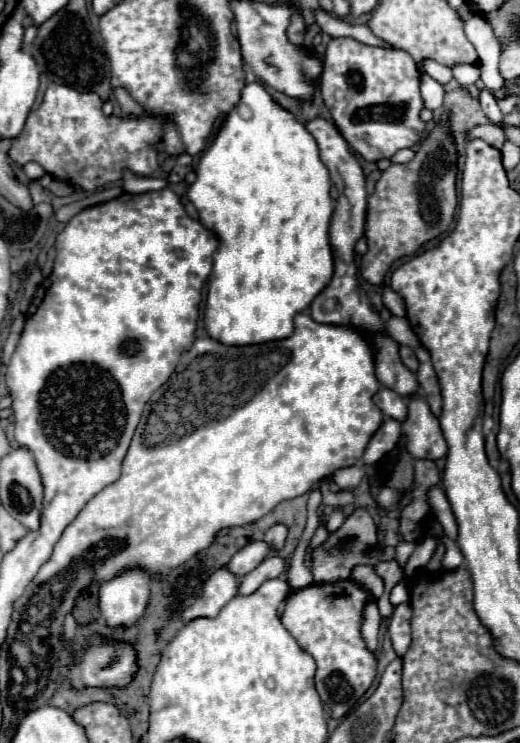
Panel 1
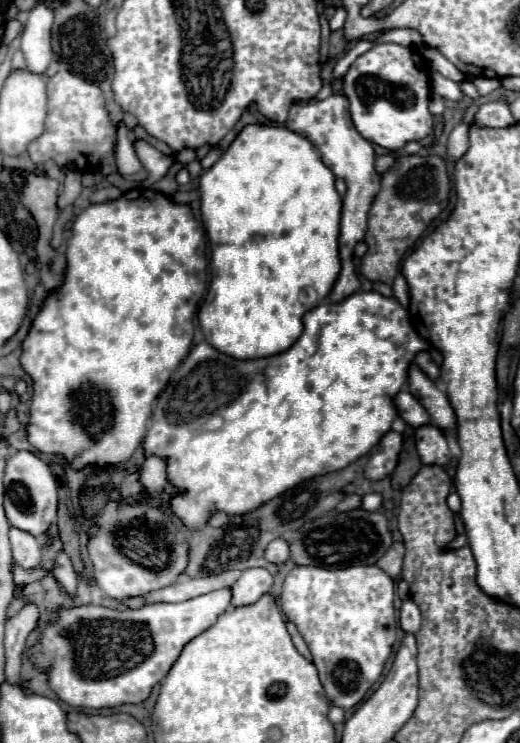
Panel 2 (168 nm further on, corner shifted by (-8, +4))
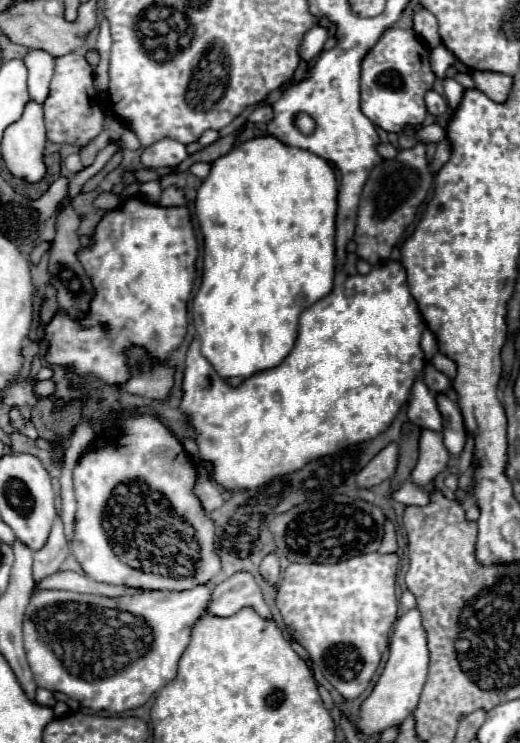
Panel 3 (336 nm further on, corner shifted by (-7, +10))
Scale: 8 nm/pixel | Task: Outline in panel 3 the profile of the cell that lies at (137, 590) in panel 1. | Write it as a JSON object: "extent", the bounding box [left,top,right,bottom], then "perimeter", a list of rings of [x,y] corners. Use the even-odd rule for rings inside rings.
{"extent":[70,414,220,590],"perimeter":[[[136,414],[114,424],[118,430],[118,438],[98,438],[96,444],[86,450],[76,466],[74,466],[74,496],[76,496],[76,516],[74,516],[74,534],[70,540],[70,550],[80,562],[82,570],[94,578],[96,582],[116,584],[116,586],[130,586],[130,588],[144,588],[144,590],[190,590],[198,584],[208,584],[220,572],[220,556],[214,550],[214,520],[204,512],[200,498],[192,492],[198,482],[198,470],[190,456],[186,454],[182,442],[152,414]],[[128,564],[154,564],[154,572],[144,572],[140,568],[132,568]]]}

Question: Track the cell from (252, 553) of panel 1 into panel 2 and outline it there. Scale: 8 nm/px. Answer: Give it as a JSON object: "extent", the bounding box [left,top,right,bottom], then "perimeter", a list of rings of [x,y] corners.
{"extent":[145,570,241,602],"perimeter":[[[227,570],[227,572],[211,576],[211,578],[197,578],[197,580],[181,578],[175,584],[171,584],[163,590],[157,590],[155,594],[147,594],[145,602],[183,602],[183,600],[207,594],[217,588],[233,586],[233,582],[239,578],[239,574],[241,574],[239,570]]]}

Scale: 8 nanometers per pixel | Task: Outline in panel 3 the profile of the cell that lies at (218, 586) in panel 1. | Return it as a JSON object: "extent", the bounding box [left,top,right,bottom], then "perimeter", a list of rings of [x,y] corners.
{"extent":[24,586,210,714],"perimeter":[[[208,586],[184,592],[140,592],[116,598],[66,590],[38,590],[32,594],[24,612],[24,648],[34,680],[40,688],[62,692],[94,712],[106,710],[110,714],[120,714],[140,708],[152,694],[176,678],[178,658],[190,642],[192,626],[202,614],[206,614],[202,612],[206,600],[210,600]]]}

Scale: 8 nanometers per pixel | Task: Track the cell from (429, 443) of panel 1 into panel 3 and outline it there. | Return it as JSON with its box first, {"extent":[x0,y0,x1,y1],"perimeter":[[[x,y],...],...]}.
{"extent":[412,430,448,488],"perimeter":[[[424,430],[420,436],[420,458],[412,470],[412,482],[420,488],[432,484],[448,464],[448,452],[440,432]]]}

